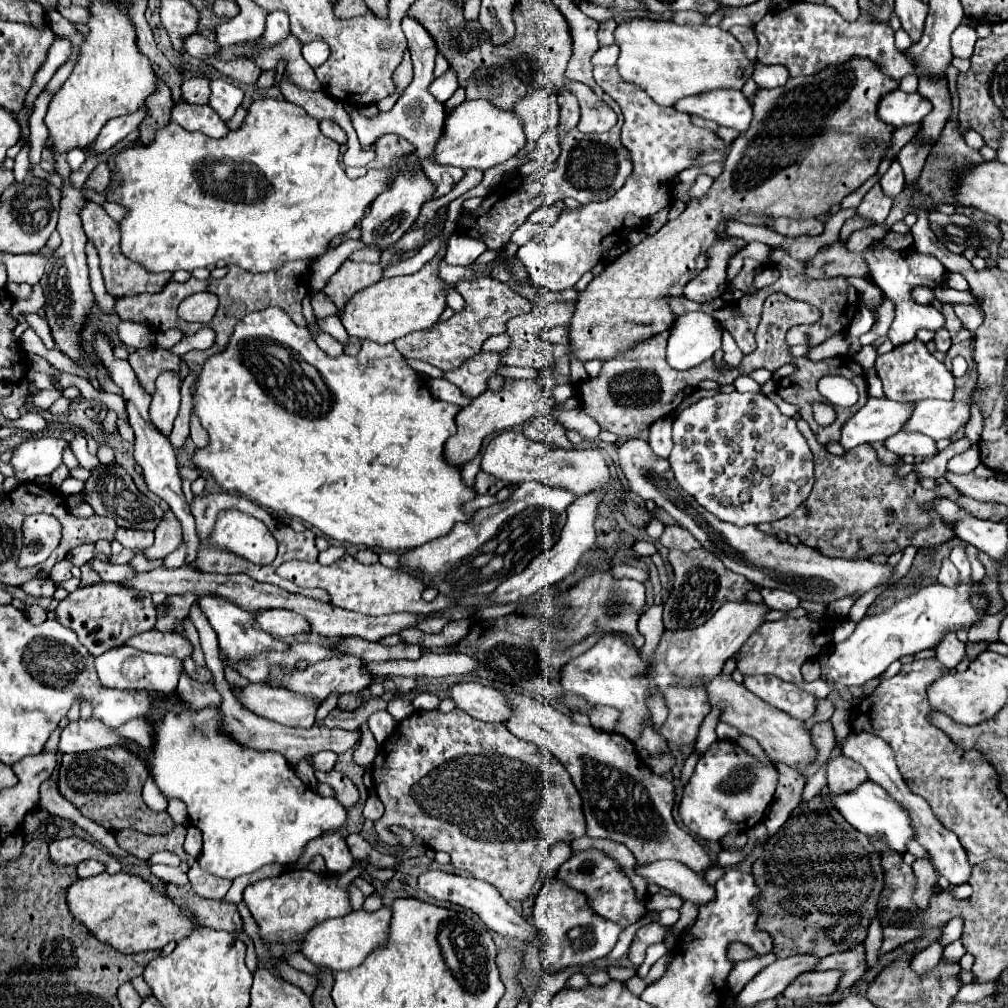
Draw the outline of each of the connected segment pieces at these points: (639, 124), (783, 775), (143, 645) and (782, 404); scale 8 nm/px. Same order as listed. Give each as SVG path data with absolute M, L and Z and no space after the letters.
M615 65L595 67L593 77L623 111L625 123L621 131L621 143L631 153L633 173L621 191L617 191L611 199L587 203L577 209L563 209L553 227L545 229L517 251L517 257L521 257L529 271L529 279L549 291L573 289L575 283L587 271L591 271L597 261L601 261L605 251L623 243L631 231L643 227L651 215L665 209L671 201L671 189L667 189L671 177L687 167L697 165L699 157L707 151L721 151L723 155L729 153L729 145L717 133L695 127L689 115L679 113L673 107L657 105L637 85L625 83Z
M775 763L775 765L777 765L777 769L781 769L781 773L779 773L777 791L775 791L775 801L765 819L767 837L771 837L771 833L775 833L787 821L789 813L799 805L801 789L805 785L805 781L799 777L799 773L795 773L791 767L787 767L783 763Z
M145 631L127 641L127 645L145 651L145 653L163 653L163 655L175 655L177 659L187 659L193 655L193 645L187 637L179 633L161 633L161 631Z
M772 392L768 395L768 397L779 407L779 410L784 415L792 417L797 413L797 407L795 407L795 405L793 404L783 401L783 399L781 399L781 397L779 397L779 395L777 395L776 392Z

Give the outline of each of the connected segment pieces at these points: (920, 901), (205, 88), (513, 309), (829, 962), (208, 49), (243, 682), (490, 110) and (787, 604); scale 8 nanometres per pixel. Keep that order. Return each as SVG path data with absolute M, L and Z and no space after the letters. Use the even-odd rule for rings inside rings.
M921 857L921 859L915 859L913 863L913 871L915 871L915 877L917 877L917 891L913 895L913 901L921 907L927 905L931 893L933 893L933 887L937 883L937 871L931 863L929 857Z
M193 77L193 79L183 81L183 85L181 85L181 101L205 105L207 99L209 99L209 85L207 85L205 77Z
M477 277L475 281L459 281L455 283L455 289L465 297L465 309L461 313L455 313L447 321L435 323L435 327L427 331L413 331L411 335L399 337L393 345L403 353L407 359L419 359L425 363L431 363L443 371L451 371L459 365L463 365L471 355L481 351L481 345L497 333L505 331L505 325L509 319L529 313L533 303L529 299L523 299L521 295L515 295L511 287L503 287L497 279L491 277Z
M857 945L855 949L849 949L843 953L833 953L831 957L821 959L821 963L817 963L815 969L819 969L819 971L829 971L829 969L841 971L837 991L845 991L851 985L855 985L865 971L865 949L863 949L863 945Z
M189 35L183 39L183 47L185 51L191 55L191 57L197 57L197 59L203 59L203 57L211 57L211 53L217 49L217 43L203 37L203 35Z
M231 668L224 669L224 676L231 686L243 688L247 685L247 679Z
M465 101L455 107L445 117L443 135L439 143L435 143L435 151L431 159L441 165L455 165L461 169L481 169L487 171L499 163L511 159L521 147L525 147L525 133L523 123L513 111L501 111L493 107L489 101Z
M761 587L759 593L763 595L763 601L769 605L769 609L779 609L783 613L799 607L799 597L781 589L770 589Z

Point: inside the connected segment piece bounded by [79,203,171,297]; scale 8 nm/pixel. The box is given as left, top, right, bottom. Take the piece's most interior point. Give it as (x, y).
(123, 277)

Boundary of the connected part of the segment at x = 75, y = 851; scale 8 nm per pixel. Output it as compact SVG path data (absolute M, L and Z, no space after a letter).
M75 837L67 839L55 839L49 843L49 857L55 865L77 865L87 859L97 859L105 865L107 873L119 873L119 859L107 853L105 849L99 849L97 845L79 839L75 843Z

